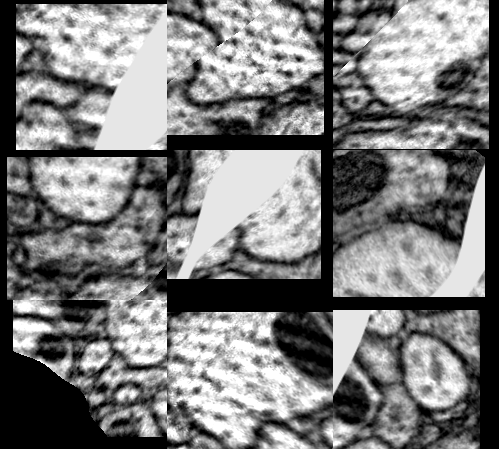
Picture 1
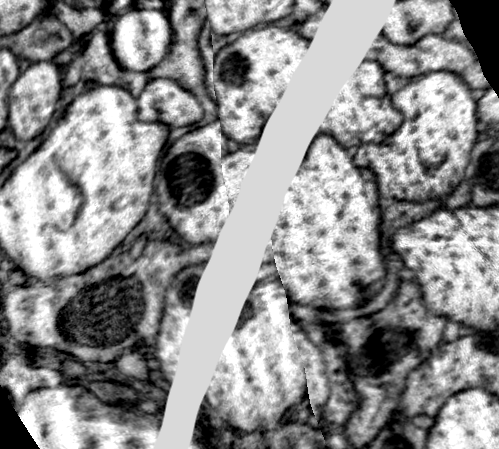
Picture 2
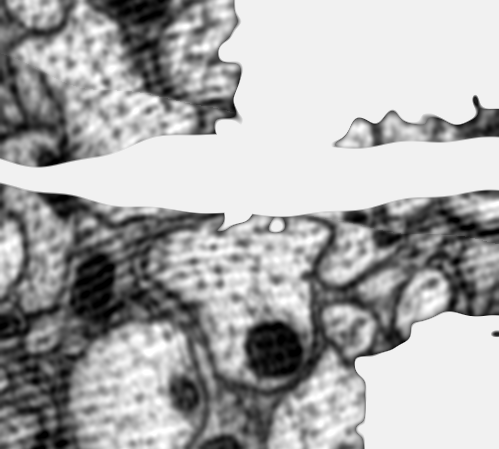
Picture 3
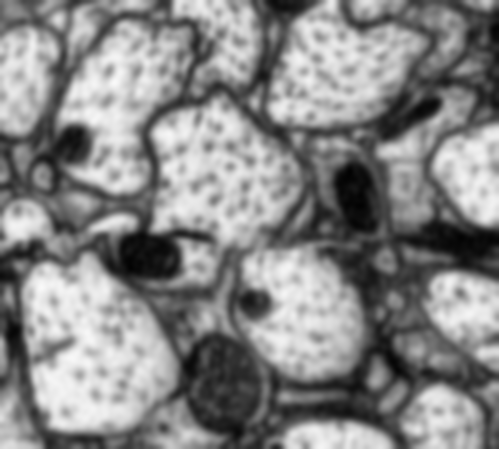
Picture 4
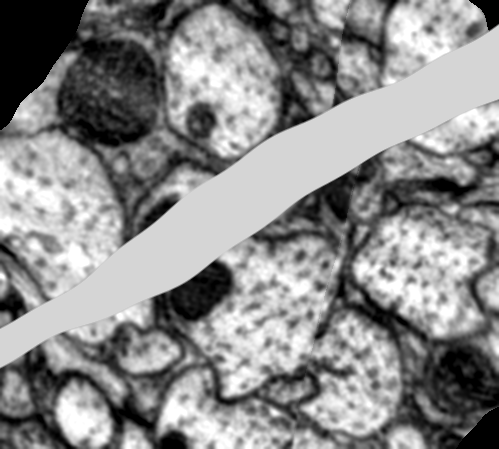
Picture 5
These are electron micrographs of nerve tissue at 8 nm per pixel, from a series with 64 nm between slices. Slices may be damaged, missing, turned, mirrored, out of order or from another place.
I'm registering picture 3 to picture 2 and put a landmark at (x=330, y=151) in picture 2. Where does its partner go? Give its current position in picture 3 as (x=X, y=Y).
(x=315, y=230)

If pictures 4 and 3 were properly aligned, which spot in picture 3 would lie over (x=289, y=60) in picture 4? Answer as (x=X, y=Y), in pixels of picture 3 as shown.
(x=123, y=67)

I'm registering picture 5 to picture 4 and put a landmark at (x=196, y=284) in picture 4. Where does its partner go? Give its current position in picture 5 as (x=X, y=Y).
(x=173, y=177)

